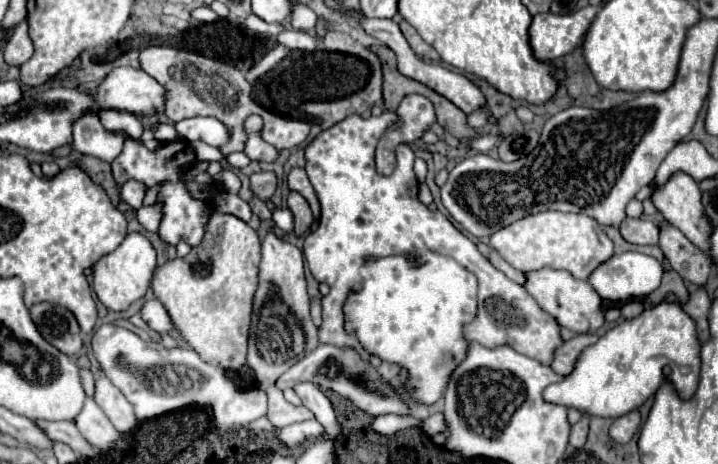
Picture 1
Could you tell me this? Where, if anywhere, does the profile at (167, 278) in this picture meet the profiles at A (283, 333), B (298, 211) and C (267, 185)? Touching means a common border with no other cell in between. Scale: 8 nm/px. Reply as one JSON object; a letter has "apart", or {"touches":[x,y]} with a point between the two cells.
{"A":{"touches":[252,302]},"B":"apart","C":"apart"}

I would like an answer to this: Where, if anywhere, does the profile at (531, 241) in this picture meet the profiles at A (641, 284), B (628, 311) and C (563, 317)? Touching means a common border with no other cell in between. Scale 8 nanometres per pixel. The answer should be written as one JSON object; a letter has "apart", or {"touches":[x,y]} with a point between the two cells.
{"A":{"touches":[599,265]},"B":"apart","C":{"touches":[557,269]}}

